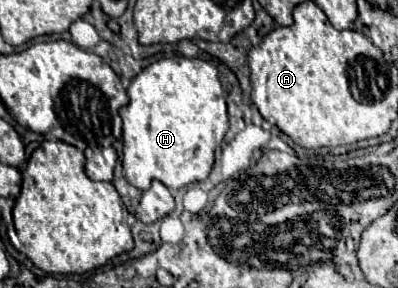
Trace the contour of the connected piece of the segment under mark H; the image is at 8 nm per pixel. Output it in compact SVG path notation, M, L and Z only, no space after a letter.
M167 57L145 67L127 89L129 105L119 113L123 119L123 175L139 189L149 189L151 181L157 179L169 189L181 189L185 185L205 181L213 169L215 147L223 141L229 119L225 91L219 83L219 71L215 65L203 59Z

